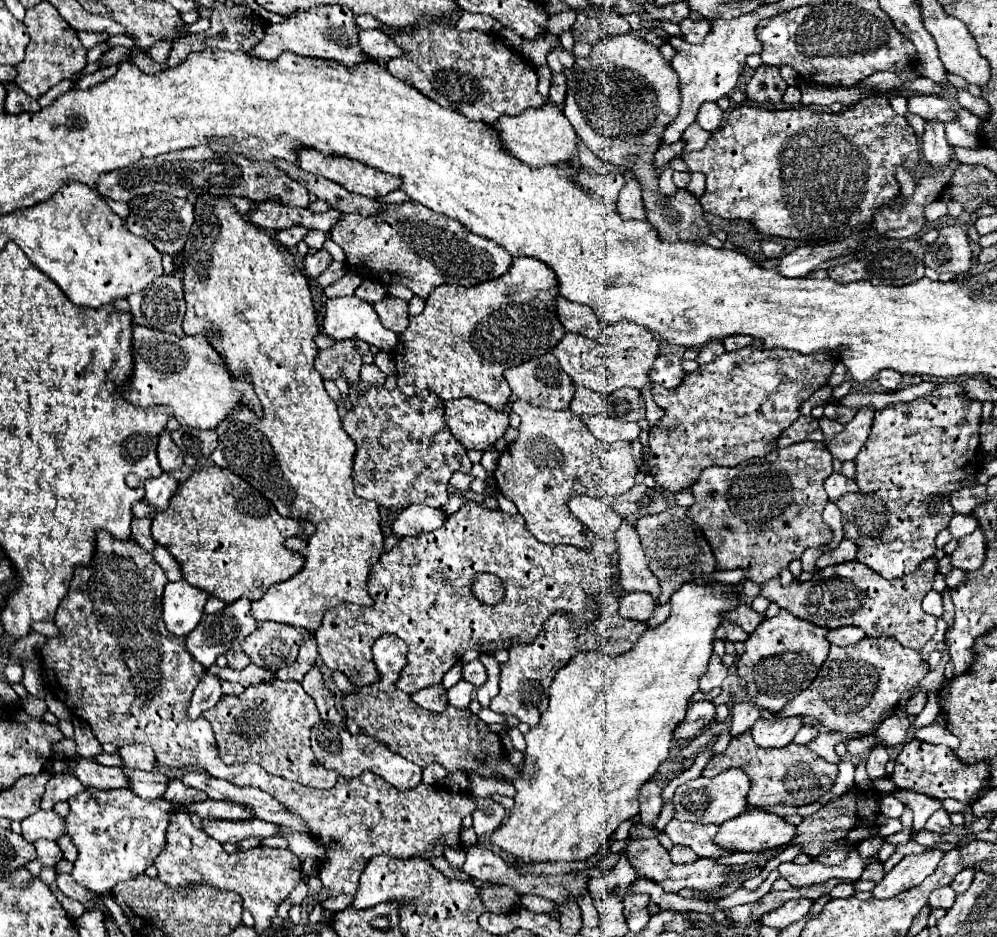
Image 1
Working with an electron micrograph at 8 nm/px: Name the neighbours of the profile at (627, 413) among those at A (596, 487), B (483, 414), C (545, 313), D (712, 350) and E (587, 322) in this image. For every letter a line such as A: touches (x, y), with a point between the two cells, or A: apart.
A: apart
B: apart
C: apart
D: apart
E: apart

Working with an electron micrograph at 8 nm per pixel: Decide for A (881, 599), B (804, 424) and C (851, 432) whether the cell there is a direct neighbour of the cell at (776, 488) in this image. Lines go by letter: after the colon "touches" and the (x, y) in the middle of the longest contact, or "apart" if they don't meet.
A: touches (769, 579)
B: touches (800, 441)
C: touches (827, 450)

